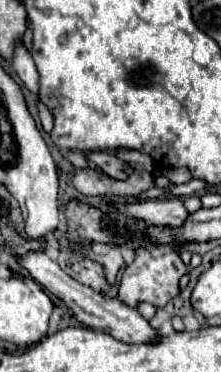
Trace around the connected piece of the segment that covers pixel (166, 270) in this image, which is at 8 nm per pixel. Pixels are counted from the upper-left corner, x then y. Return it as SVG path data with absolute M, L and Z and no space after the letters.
M137 248L135 260L127 266L127 270L121 276L117 298L121 298L121 302L125 302L127 306L133 306L133 308L137 308L139 302L149 302L155 308L163 308L169 300L173 300L179 294L179 278L185 272L187 272L187 268L181 262L177 252L171 250L169 254L153 258L145 248Z

